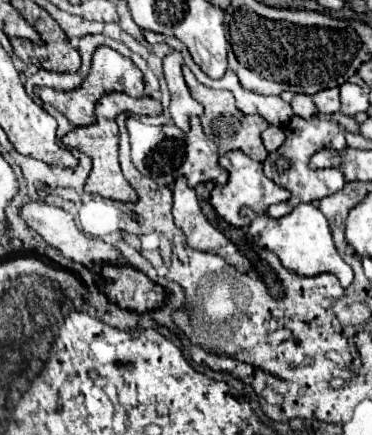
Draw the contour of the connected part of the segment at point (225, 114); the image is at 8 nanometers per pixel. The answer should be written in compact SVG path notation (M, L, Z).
M186 64L182 66L182 70L184 70L184 80L186 80L188 88L190 88L192 98L198 100L204 106L204 116L200 118L202 128L204 128L206 136L218 144L220 154L226 154L226 152L232 152L232 150L242 150L252 160L264 162L268 152L266 152L266 148L264 148L264 144L260 140L260 134L268 126L268 122L262 116L258 116L258 114L252 114L252 116L244 116L242 114L240 116L240 110L234 106L234 96L232 96L230 90L212 90L208 86L200 84Z

